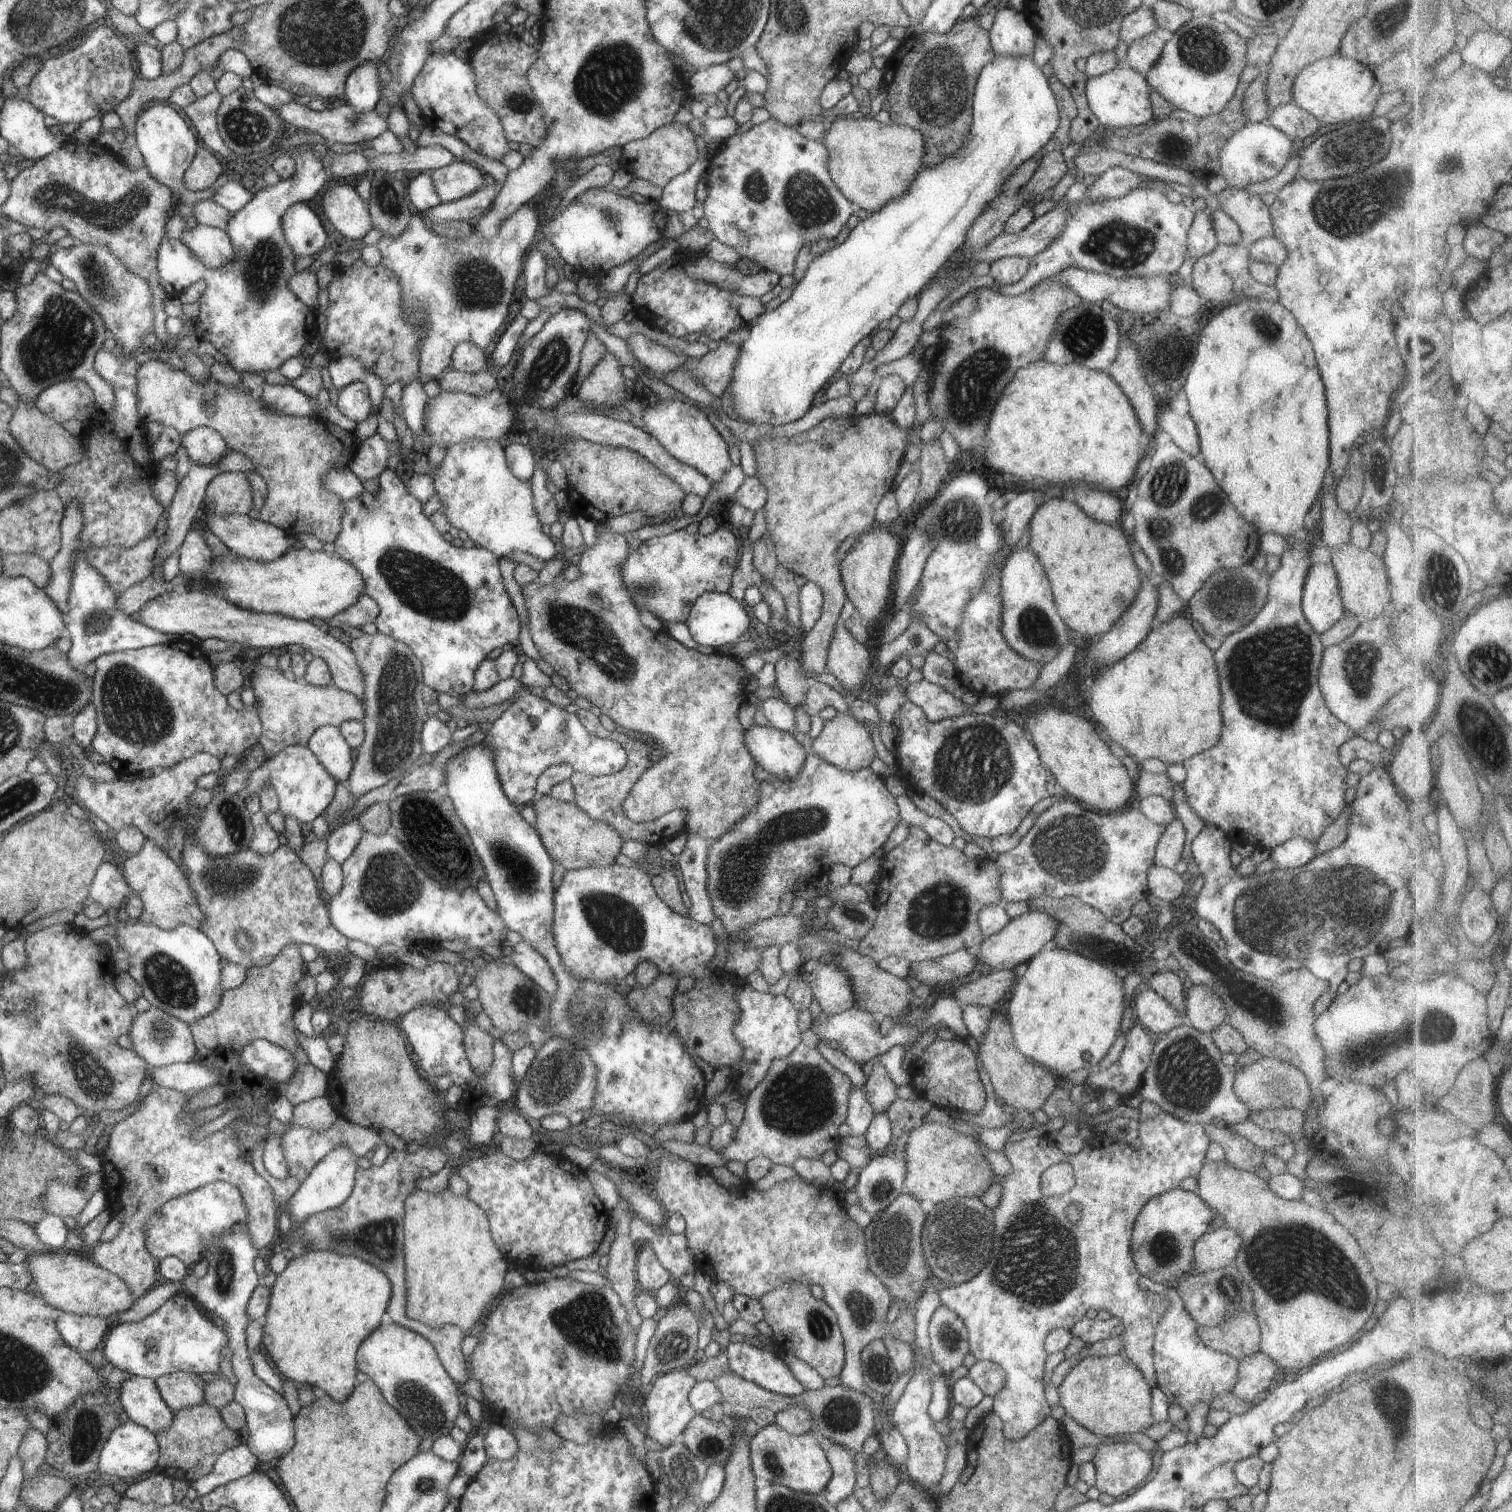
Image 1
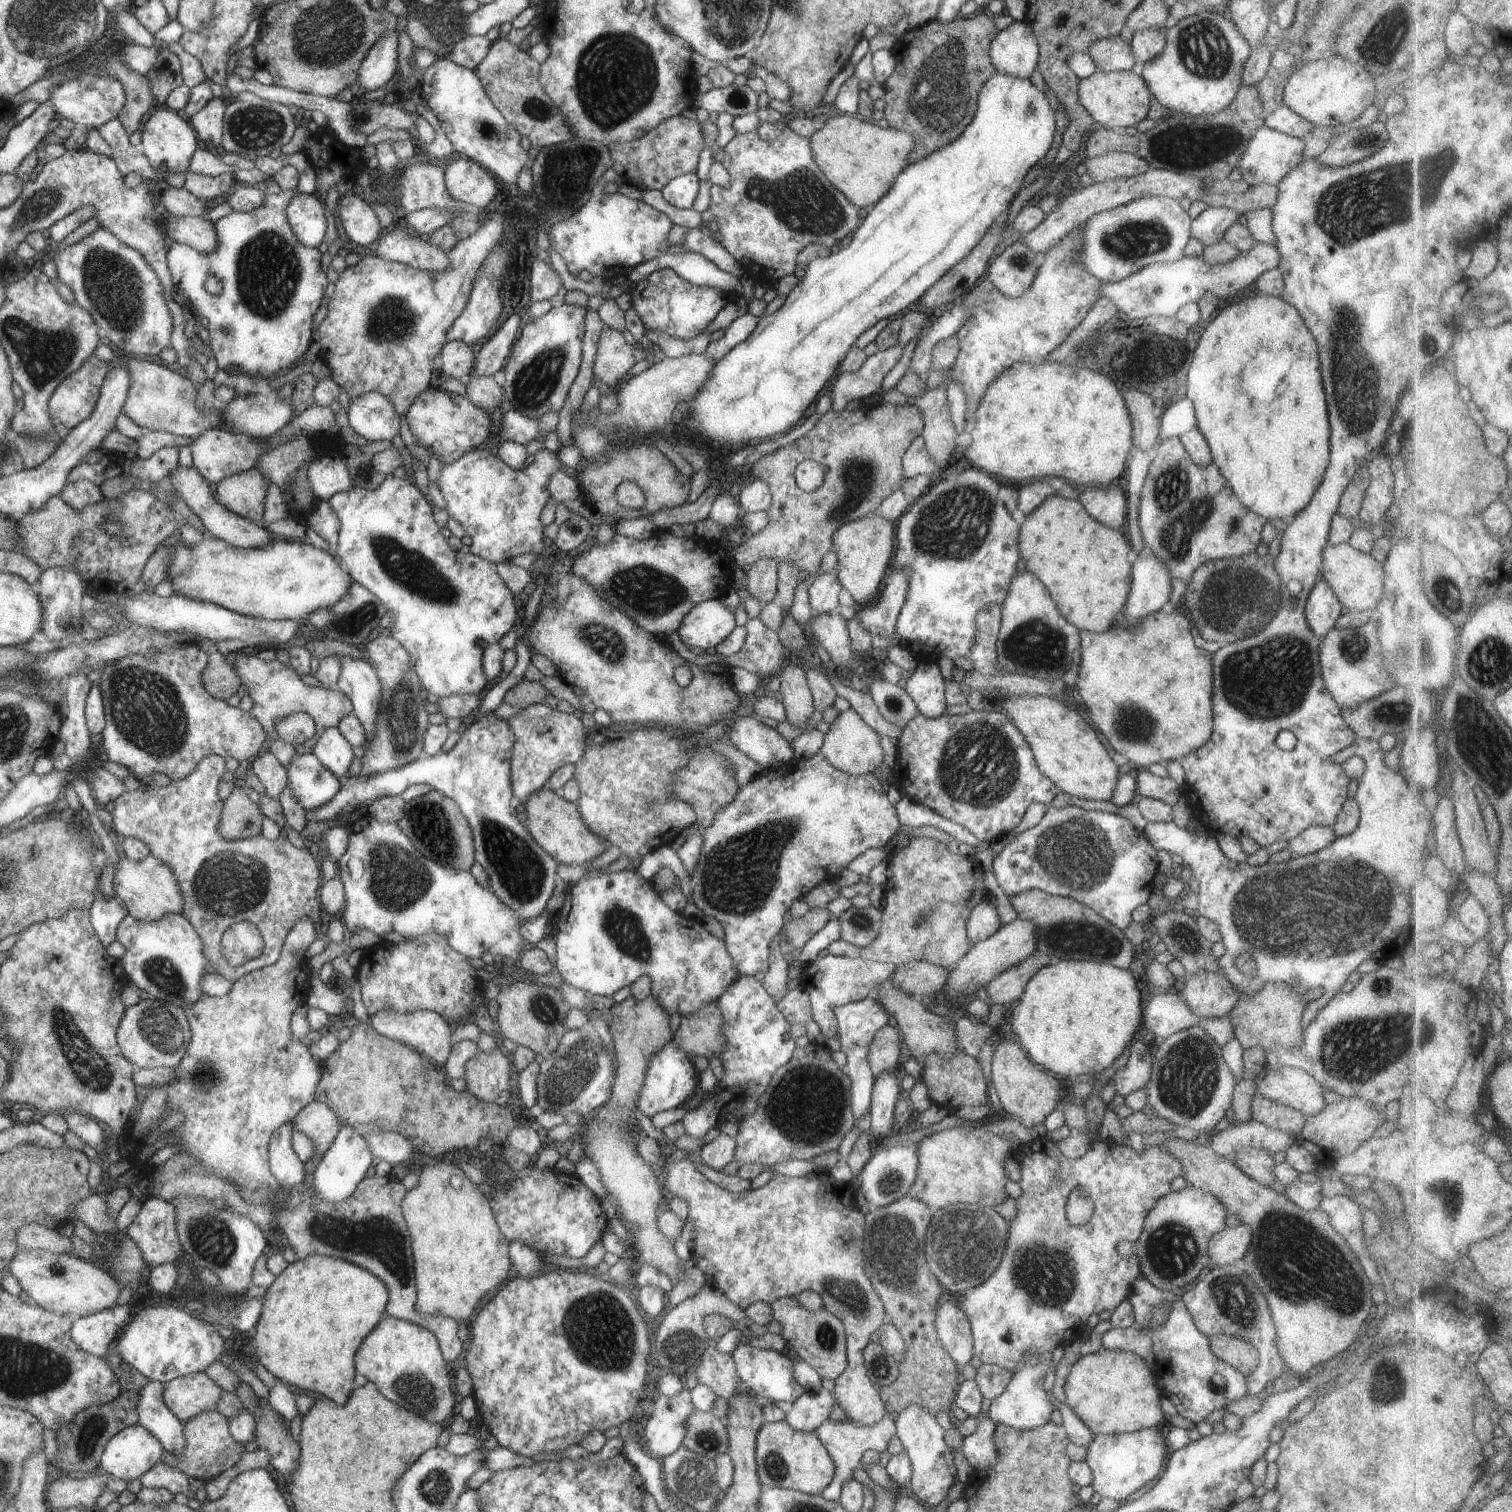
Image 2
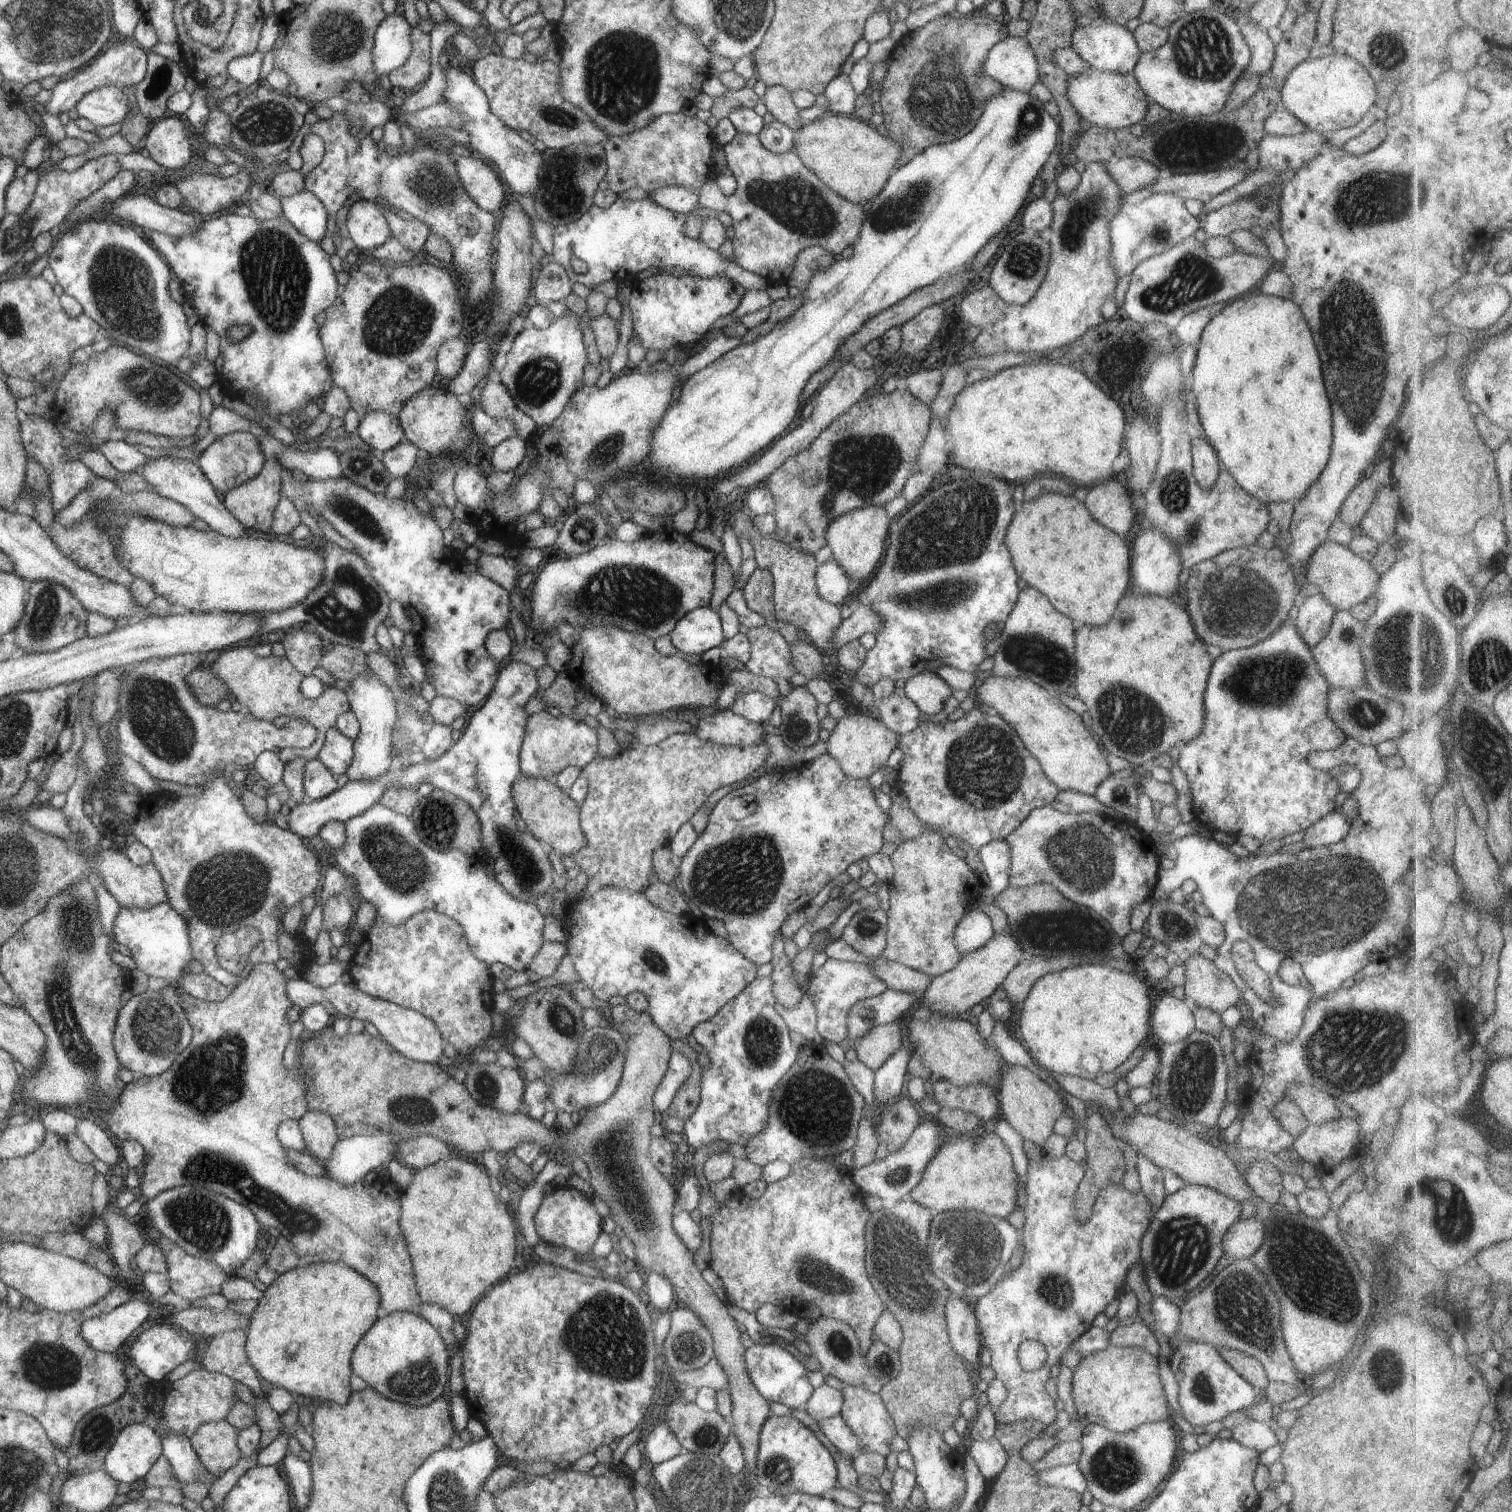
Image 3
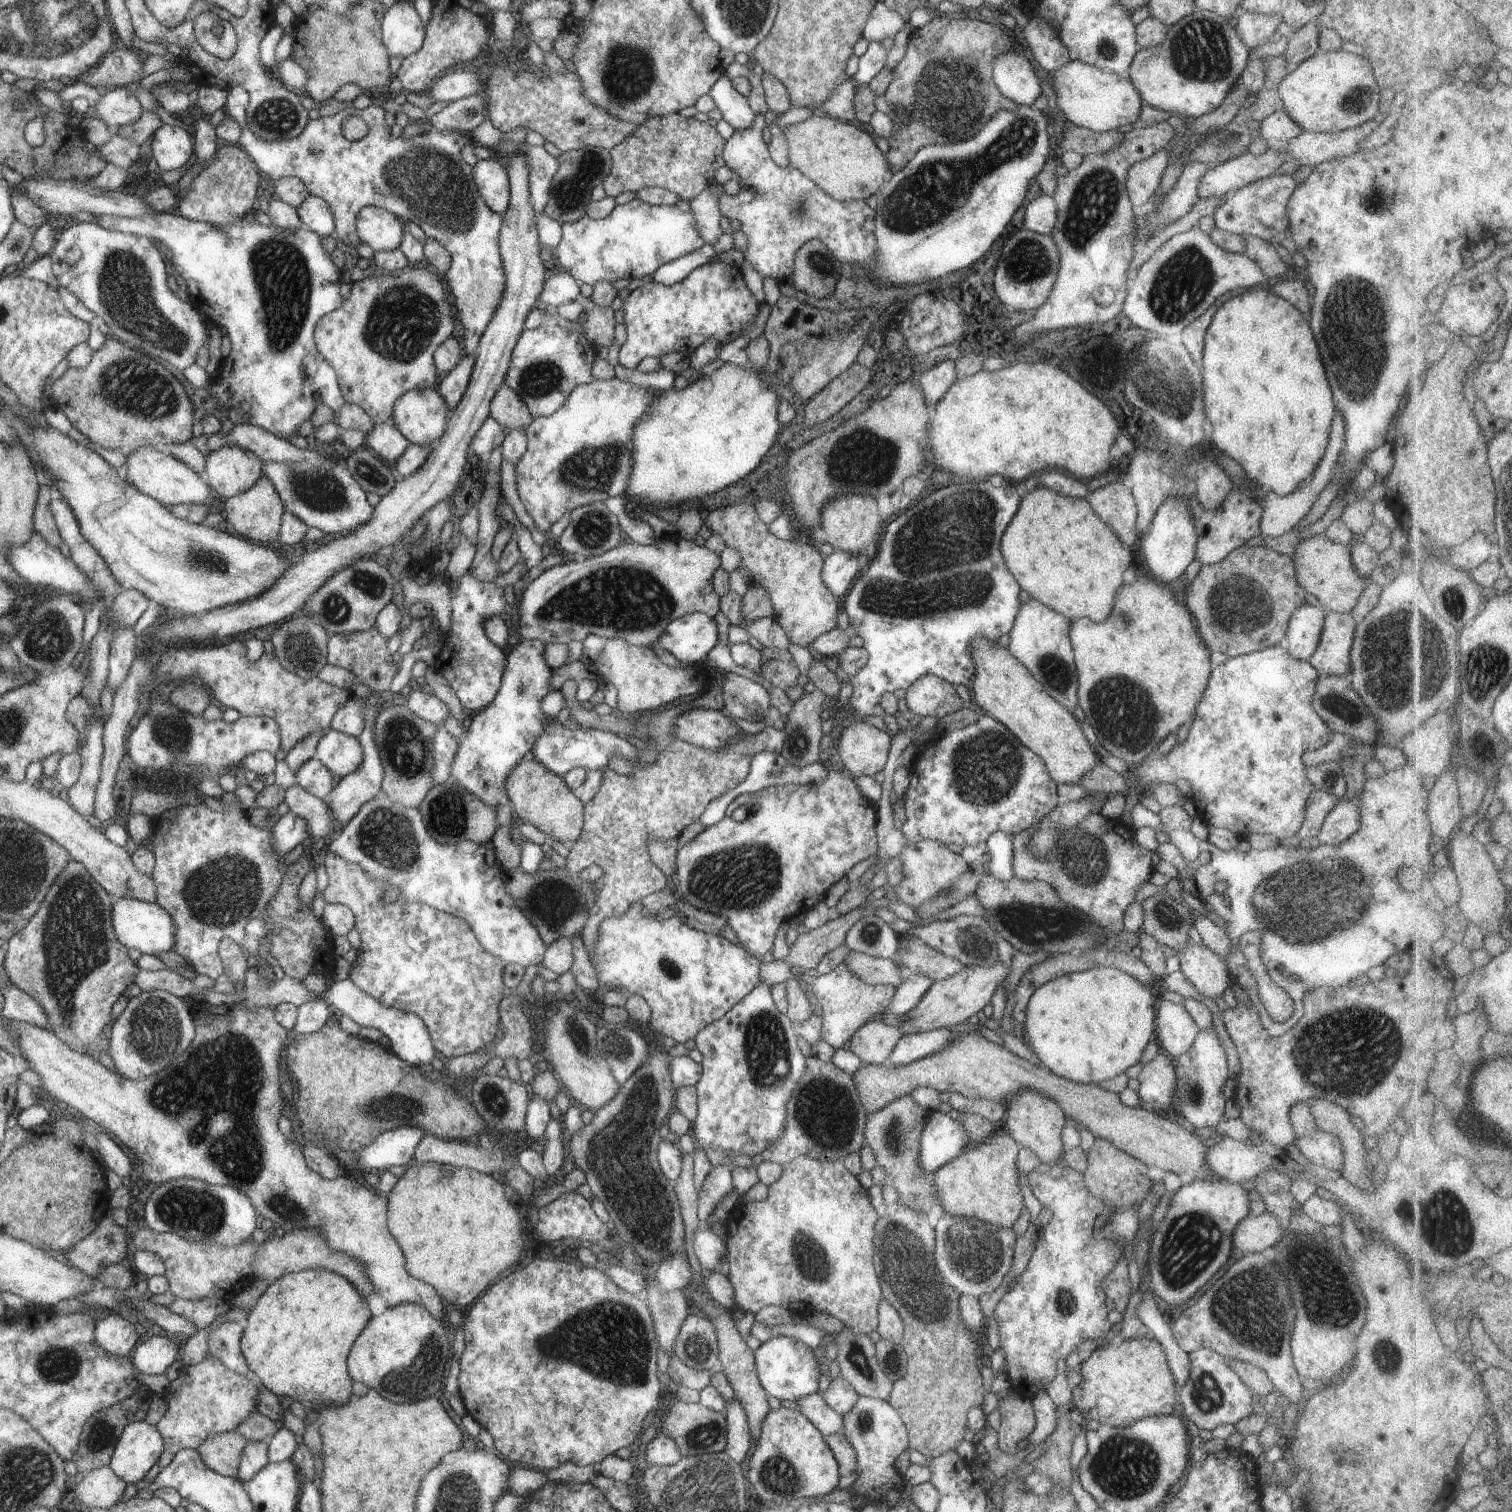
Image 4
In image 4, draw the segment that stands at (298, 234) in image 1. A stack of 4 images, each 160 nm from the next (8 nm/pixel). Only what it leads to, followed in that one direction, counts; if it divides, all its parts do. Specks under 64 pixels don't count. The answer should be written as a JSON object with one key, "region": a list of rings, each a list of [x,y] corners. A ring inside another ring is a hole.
{"region":[[[310,195],[297,208],[302,220],[301,228],[315,232],[320,236],[334,235],[334,219],[330,205],[322,197]]]}

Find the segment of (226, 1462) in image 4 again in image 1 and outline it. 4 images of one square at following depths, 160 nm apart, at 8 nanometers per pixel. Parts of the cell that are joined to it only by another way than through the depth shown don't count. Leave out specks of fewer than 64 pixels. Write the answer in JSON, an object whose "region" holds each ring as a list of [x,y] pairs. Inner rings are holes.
{"region":[[[206,1402],[195,1407],[174,1411],[175,1418],[167,1431],[159,1432],[159,1471],[173,1480],[192,1483],[214,1471],[223,1452],[242,1444],[241,1434],[232,1430],[223,1420],[222,1413]]]}

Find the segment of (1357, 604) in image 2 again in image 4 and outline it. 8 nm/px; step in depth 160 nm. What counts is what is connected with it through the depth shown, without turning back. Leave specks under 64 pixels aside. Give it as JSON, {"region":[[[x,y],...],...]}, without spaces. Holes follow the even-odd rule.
{"region":[[[1325,534],[1312,535],[1311,538],[1307,537],[1302,539],[1296,547],[1292,560],[1298,584],[1307,592],[1307,594],[1312,594],[1314,598],[1318,598],[1321,608],[1326,612],[1332,611],[1340,614],[1351,613],[1356,606],[1358,597],[1362,594],[1365,586],[1369,584],[1368,576],[1377,577],[1380,575],[1360,575],[1352,564],[1351,547],[1332,542]]]}

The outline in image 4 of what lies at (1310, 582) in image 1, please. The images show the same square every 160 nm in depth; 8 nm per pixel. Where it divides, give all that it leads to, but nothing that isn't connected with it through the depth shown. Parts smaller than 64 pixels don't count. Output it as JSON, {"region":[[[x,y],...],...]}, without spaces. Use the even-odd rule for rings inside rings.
{"region":[[[1304,604],[1290,617],[1285,645],[1299,661],[1306,661],[1316,652],[1326,611],[1321,606]]]}

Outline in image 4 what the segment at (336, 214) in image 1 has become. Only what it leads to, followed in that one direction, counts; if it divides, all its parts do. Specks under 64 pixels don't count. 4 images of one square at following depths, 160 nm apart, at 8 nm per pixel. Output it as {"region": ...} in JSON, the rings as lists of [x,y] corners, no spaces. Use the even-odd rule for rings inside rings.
{"region":[[[364,207],[355,225],[359,240],[375,252],[398,249],[405,235],[400,220],[394,220],[387,209],[380,210],[378,207]]]}

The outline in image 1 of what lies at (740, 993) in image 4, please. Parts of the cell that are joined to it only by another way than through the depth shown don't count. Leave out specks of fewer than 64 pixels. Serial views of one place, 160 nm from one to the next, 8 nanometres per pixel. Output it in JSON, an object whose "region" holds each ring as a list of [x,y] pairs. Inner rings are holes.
{"region":[[[615,862],[607,867],[590,866],[585,869],[571,869],[568,870],[560,887],[556,890],[556,916],[553,924],[554,936],[557,948],[561,954],[563,964],[570,973],[575,974],[576,978],[585,979],[586,981],[596,981],[601,985],[612,985],[616,987],[629,975],[634,972],[639,962],[648,961],[656,965],[660,973],[665,975],[676,976],[679,979],[689,976],[692,982],[699,979],[705,979],[711,974],[708,967],[710,960],[716,954],[716,941],[710,925],[700,924],[692,920],[689,916],[685,917],[677,912],[674,912],[655,891],[654,885],[651,881],[652,873],[641,869],[640,867],[625,867],[624,865],[617,865]]]}

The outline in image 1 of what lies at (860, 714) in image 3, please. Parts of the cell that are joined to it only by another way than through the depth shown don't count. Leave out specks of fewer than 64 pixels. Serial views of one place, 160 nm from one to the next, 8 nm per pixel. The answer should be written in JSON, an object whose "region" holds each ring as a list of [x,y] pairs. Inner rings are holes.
{"region":[[[838,713],[832,720],[825,721],[823,730],[813,740],[810,754],[818,755],[836,768],[850,772],[869,767],[877,757],[869,729],[848,713]]]}

